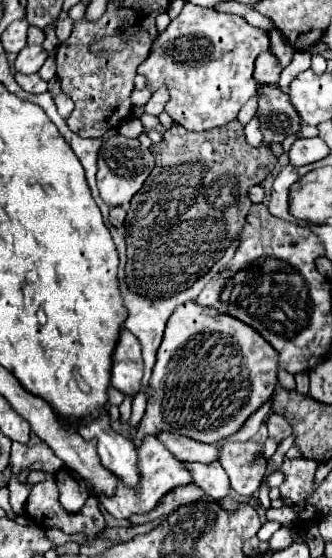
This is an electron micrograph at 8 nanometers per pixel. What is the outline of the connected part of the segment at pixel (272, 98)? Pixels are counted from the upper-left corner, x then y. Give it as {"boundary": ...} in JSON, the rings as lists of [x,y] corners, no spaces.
{"boundary":[[[259,86],[259,122],[263,140],[269,142],[283,142],[287,136],[299,132],[299,116],[289,102],[287,94],[279,86]]]}

